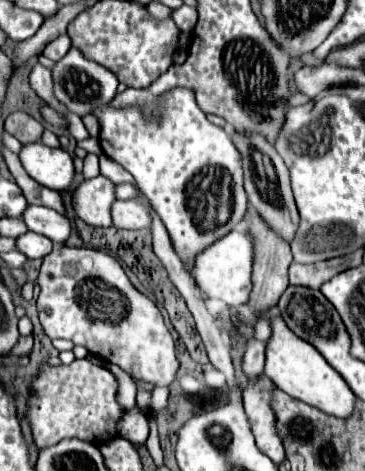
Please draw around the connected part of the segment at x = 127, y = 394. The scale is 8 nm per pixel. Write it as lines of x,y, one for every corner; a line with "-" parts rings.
109,364
107,366
115,376
117,376
117,380
119,380
119,392
117,392
117,402
125,408
125,410
131,410
137,402
135,402
135,396
137,396
137,388
135,388
135,384
133,384
133,380
131,380
131,376
129,374
125,374
119,366
115,364

